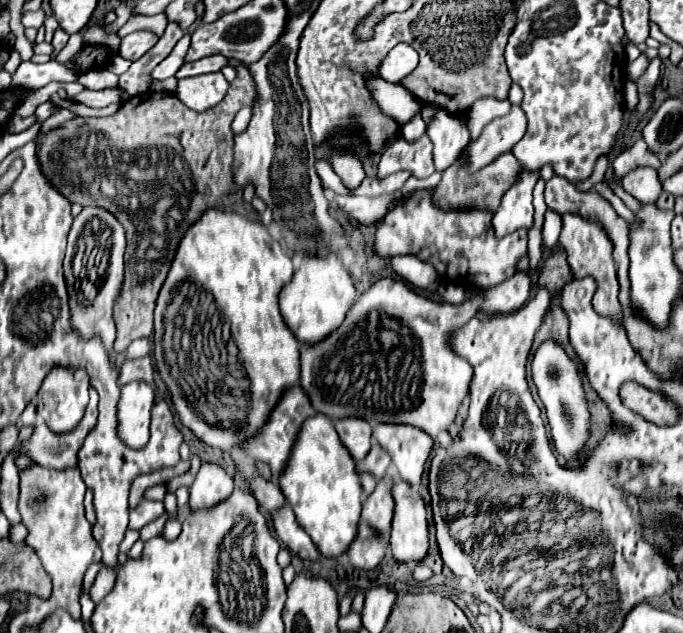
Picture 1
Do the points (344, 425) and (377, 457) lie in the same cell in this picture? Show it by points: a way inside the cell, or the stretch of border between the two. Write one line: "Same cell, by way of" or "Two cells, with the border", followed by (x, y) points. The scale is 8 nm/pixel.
Two cells, with the border (357, 463), (361, 463), (362, 460), (366, 458), (368, 452), (372, 447), (373, 441)

